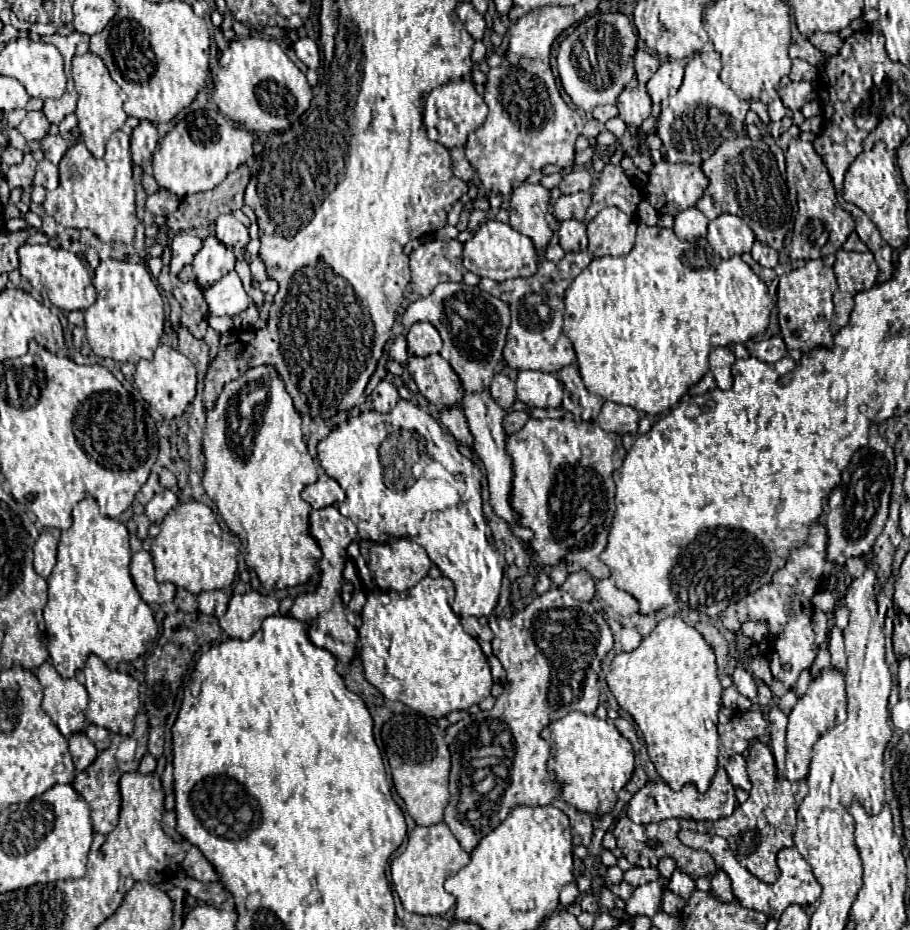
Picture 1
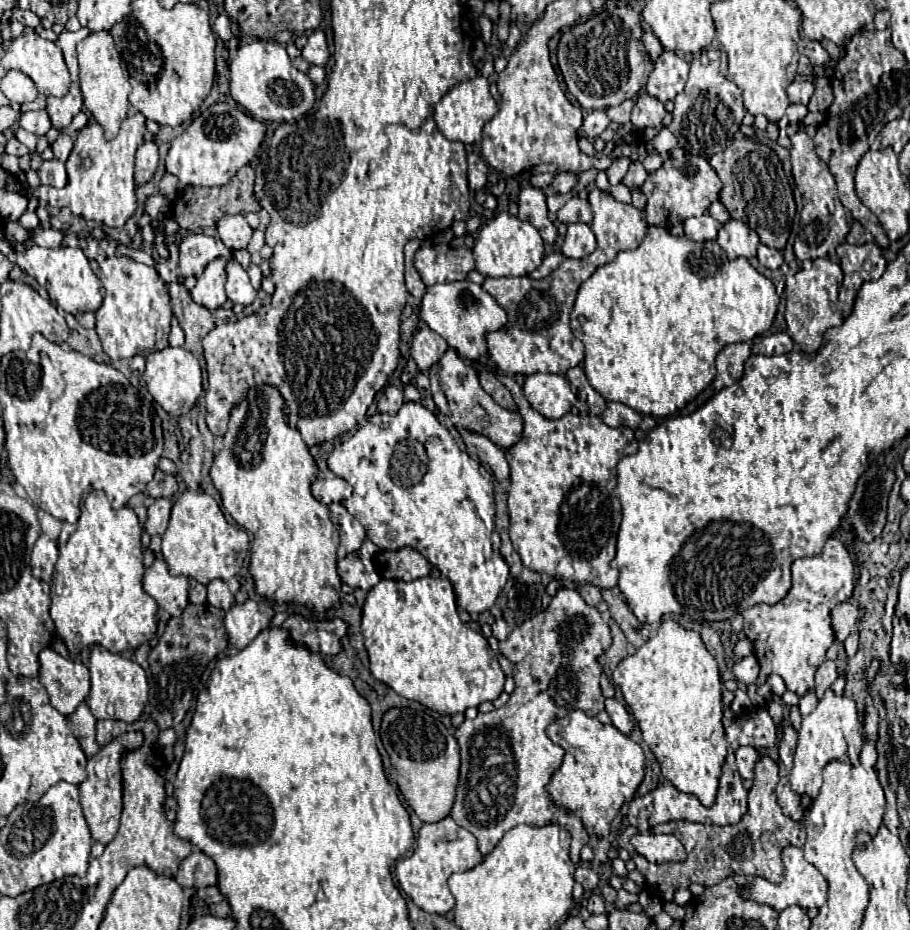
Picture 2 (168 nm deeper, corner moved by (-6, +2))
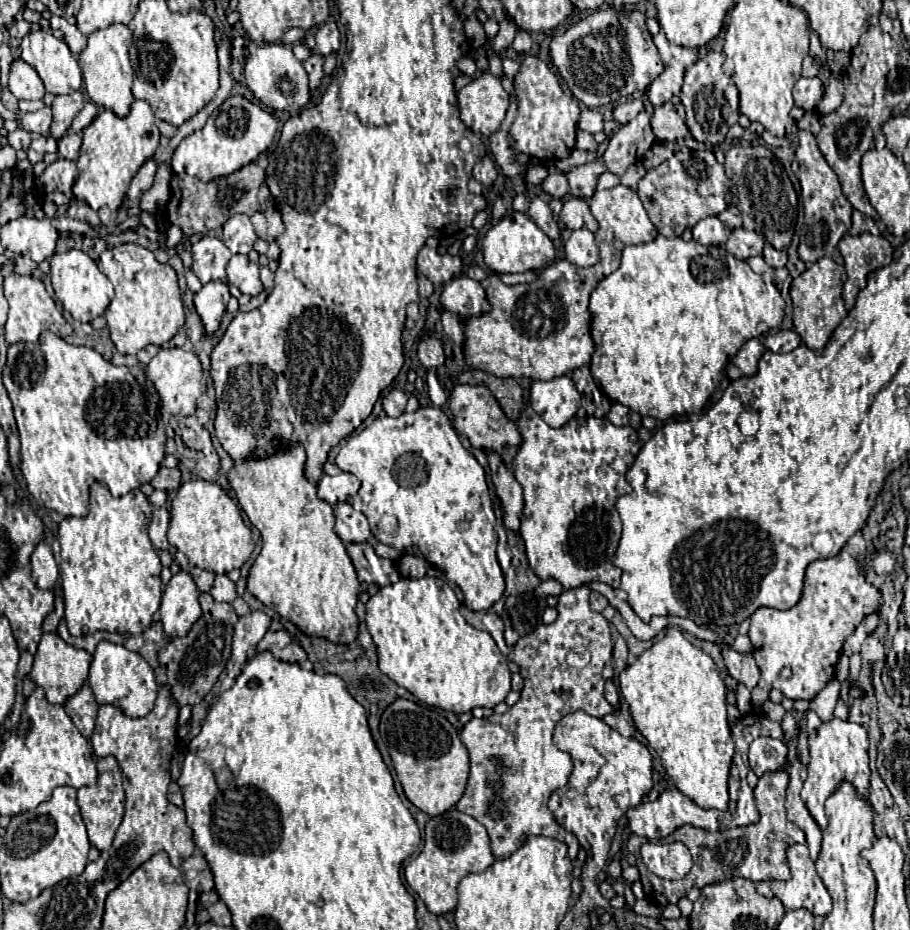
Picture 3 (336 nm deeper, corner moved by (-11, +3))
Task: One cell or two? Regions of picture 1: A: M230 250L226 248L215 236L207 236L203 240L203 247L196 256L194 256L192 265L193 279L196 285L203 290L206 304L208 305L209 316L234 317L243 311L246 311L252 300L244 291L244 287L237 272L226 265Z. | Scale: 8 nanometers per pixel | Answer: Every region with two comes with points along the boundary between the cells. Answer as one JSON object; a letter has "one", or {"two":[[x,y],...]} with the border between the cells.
{"A":{"two":[[230,267],[225,274],[203,290]]}}

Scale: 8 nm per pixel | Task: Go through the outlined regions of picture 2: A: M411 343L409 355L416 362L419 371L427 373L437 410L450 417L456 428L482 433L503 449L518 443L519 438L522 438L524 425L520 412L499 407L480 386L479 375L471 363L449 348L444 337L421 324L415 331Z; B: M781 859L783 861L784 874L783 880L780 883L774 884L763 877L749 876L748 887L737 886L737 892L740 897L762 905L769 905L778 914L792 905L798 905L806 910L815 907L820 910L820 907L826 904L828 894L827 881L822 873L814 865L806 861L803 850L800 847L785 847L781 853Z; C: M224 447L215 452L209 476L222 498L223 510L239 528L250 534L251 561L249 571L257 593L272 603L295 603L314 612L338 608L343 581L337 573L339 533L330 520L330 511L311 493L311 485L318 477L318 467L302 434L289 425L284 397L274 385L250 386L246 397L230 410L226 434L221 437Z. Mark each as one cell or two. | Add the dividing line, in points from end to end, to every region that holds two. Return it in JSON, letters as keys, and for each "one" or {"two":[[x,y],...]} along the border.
{"A":{"two":[[448,347],[437,361],[426,372]]},"B":"one","C":"one"}

